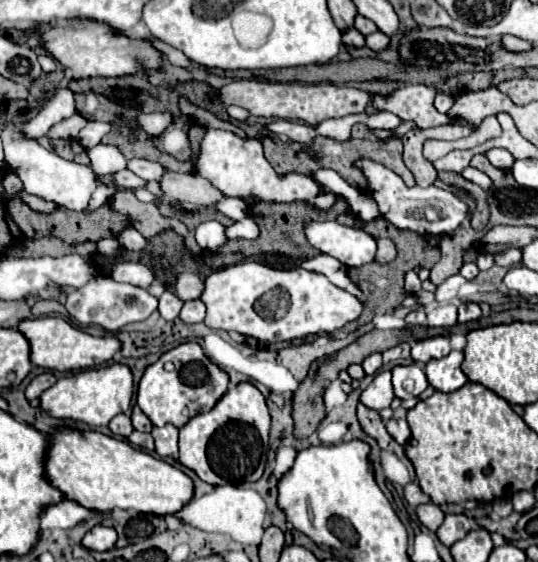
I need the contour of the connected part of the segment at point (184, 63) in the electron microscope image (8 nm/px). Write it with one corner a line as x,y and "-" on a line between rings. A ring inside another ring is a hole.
149,38
149,40
153,40
153,42
155,42
155,48
157,48
157,50
161,50
161,52
165,54
165,58
167,58
171,64
181,66
181,68
185,68
185,70
191,66
191,60
189,60
181,50
173,48
173,46
169,46
169,44
161,42
161,40
155,40
155,38

